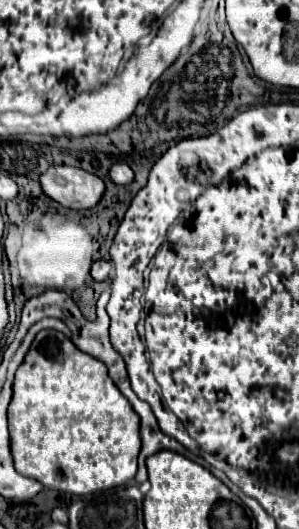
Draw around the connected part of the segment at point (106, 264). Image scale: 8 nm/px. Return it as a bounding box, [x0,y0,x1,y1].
[92,259,112,281]

